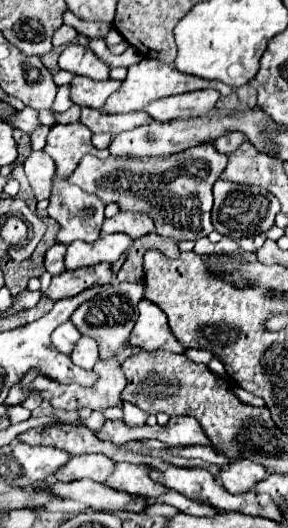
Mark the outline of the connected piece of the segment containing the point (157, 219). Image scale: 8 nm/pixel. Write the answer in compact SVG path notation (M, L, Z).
M204 143L170 157L96 159L86 155L72 173L70 183L78 185L86 193L98 195L104 203L118 203L120 211L148 213L154 221L154 231L162 237L172 237L176 241L194 241L206 237L214 229L210 223L212 185L218 181L226 165L228 157L216 153L212 143Z

